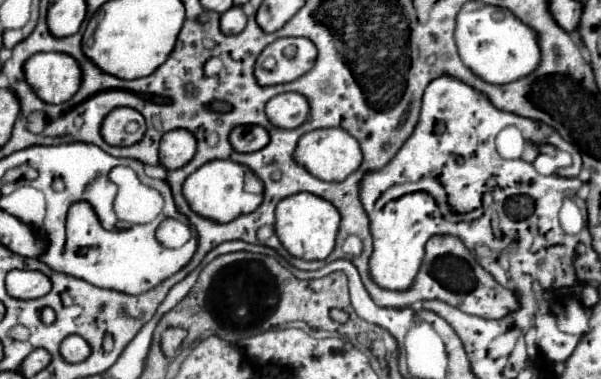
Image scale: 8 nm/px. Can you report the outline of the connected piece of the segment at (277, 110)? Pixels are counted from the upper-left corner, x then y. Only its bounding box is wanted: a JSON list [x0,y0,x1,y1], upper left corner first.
[265,92,309,130]

